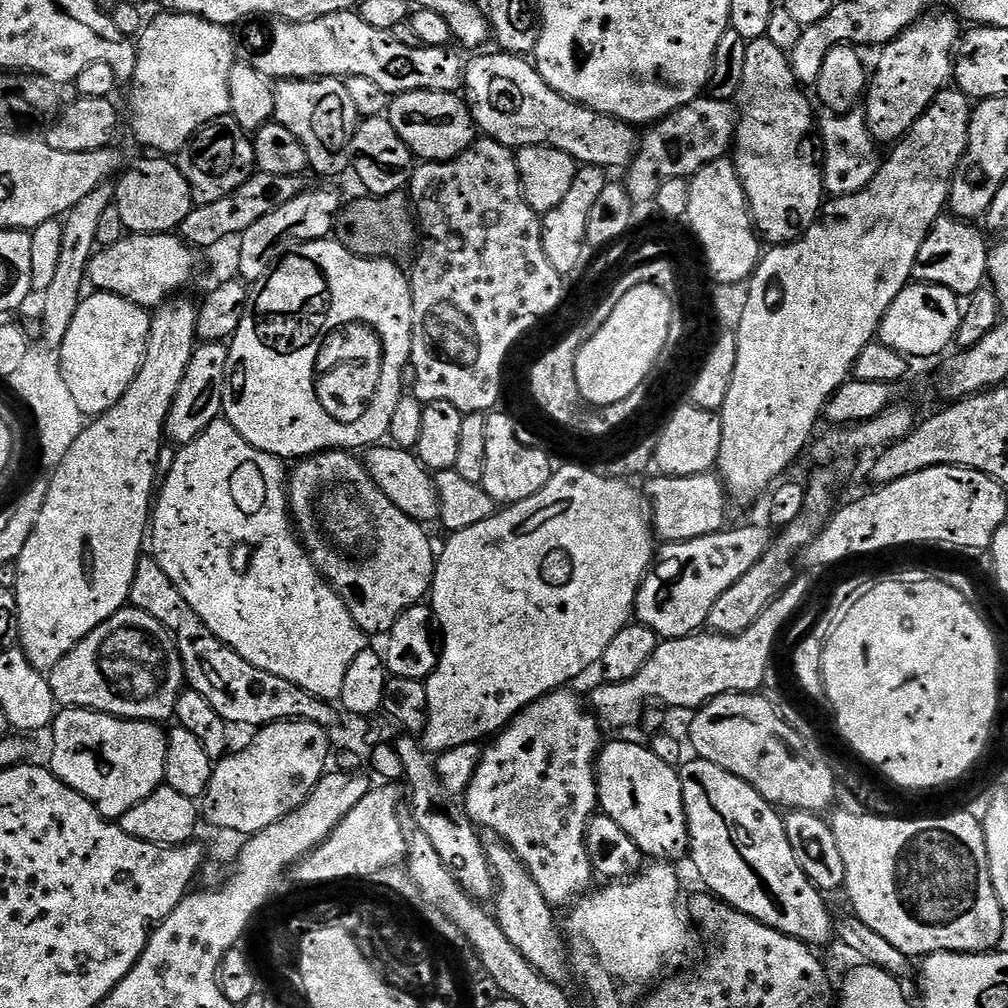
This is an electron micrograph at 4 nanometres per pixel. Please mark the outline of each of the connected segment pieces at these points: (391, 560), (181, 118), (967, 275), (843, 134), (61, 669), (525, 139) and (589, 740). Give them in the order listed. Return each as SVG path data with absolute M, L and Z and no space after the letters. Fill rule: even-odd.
M333 450L331 452L320 452L316 456L306 456L303 460L295 465L296 468L291 469L290 475L286 480L288 489L288 507L292 513L294 527L303 543L304 549L308 552L308 557L314 562L316 567L324 579L331 584L332 589L339 594L342 602L346 602L346 606L350 610L350 614L354 618L354 622L369 637L379 634L386 634L394 626L394 622L398 622L398 618L406 610L410 610L415 604L421 603L432 591L432 575L436 569L437 549L432 549L432 540L427 536L425 525L420 524L414 518L410 518L406 514L402 514L402 510L398 510L398 506L394 506L394 502L390 502L390 498L386 498L386 494L382 494L382 490L378 490L376 480L368 472L368 465L363 459L360 460L359 455L353 454L348 450Z
M165 11L163 15L153 20L151 17L145 23L135 45L136 65L130 81L132 89L128 92L128 112L132 115L132 132L138 143L153 148L156 154L176 154L205 124L229 115L230 70L238 62L238 44L234 36L232 40L231 27L200 16L184 16L181 12Z
M951 214L941 215L928 233L926 242L922 242L922 250L918 250L912 280L948 288L960 298L968 298L984 286L988 275L990 244L989 241L984 241L983 234L976 227L975 223L959 219Z
M863 111L824 114L818 120L818 140L822 145L824 191L829 197L849 196L861 192L876 177L882 163L876 139L870 134Z
M125 606L120 611L115 612L106 622L102 622L93 630L86 638L82 638L82 642L78 642L78 646L74 646L74 650L70 650L70 654L66 654L66 658L62 658L62 662L58 662L58 666L54 666L51 672L47 673L50 686L54 690L54 698L57 705L66 708L88 708L92 712L109 712L111 716L120 716L124 720L151 720L153 722L171 721L176 715L176 703L180 697L180 693L185 691L186 681L184 679L184 667L180 661L180 651L176 649L176 640L166 630L166 626L162 626L162 622L158 622L158 618L154 618L150 614L146 614L142 610Z
M496 50L496 53L494 53L493 56L480 55L484 54L473 55L476 57L474 57L472 61L470 59L467 61L464 70L462 92L466 97L468 109L472 111L472 123L476 125L477 129L479 129L479 131L483 133L487 139L497 140L499 144L504 144L506 147L513 150L519 150L521 148L529 148L530 146L538 146L539 144L544 144L547 148L557 148L566 154L570 154L573 158L575 158L577 165L580 166L589 164L590 166L598 166L599 168L603 168L605 170L613 170L612 168L620 168L620 170L624 170L627 169L628 165L632 163L632 160L636 156L636 150L638 147L638 132L637 129L633 127L633 125L627 124L626 121L619 120L613 116L607 116L601 112L590 110L584 104L576 104L572 100L568 100L558 90L554 90L551 86L549 86L542 78L540 71L536 69L535 63L528 61L527 64L527 62L524 61L527 59L525 59L523 55L513 54L503 50Z
M557 690L555 692L547 692L542 698L538 698L529 708L523 710L515 716L508 724L491 741L493 742L489 748L485 747L480 754L480 761L472 775L472 781L468 787L468 791L463 793L462 805L468 813L469 818L476 826L479 826L485 832L493 832L497 841L503 842L514 850L514 854L518 854L518 858L526 866L526 870L530 870L530 878L534 878L534 882L538 882L538 890L542 890L542 894L553 906L559 904L571 905L580 899L593 887L594 873L592 863L590 862L590 854L586 850L586 830L588 824L592 821L592 817L598 812L598 797L596 794L596 757L600 755L602 747L602 739L600 740L601 721L597 720L595 715L590 711L589 705L584 704L575 696L574 693L568 692L572 690Z

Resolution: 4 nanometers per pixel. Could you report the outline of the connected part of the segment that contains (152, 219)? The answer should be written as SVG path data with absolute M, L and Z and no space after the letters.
M168 158L152 159L156 160L138 161L132 169L129 167L114 184L114 207L118 210L118 214L122 214L125 229L129 233L141 236L175 233L186 218L186 214L190 214L194 206L192 188L186 182L179 163L172 161L171 164L168 161L171 159Z

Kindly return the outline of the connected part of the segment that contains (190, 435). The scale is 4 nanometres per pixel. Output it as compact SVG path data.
M204 342L192 351L190 366L186 366L186 374L182 378L182 386L178 386L178 394L172 403L168 421L164 424L167 439L173 445L183 446L194 442L210 426L210 422L221 419L224 410L224 387L226 386L226 370L228 369L229 345L224 342Z

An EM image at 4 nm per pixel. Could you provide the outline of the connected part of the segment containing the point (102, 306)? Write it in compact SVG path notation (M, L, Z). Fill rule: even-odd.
M99 290L91 294L93 296L85 295L81 299L78 314L74 314L74 322L70 322L70 331L66 333L58 350L62 378L66 378L66 386L70 389L74 403L86 418L101 416L122 398L122 394L126 394L142 366L148 345L148 332L152 329L149 313L134 302Z

